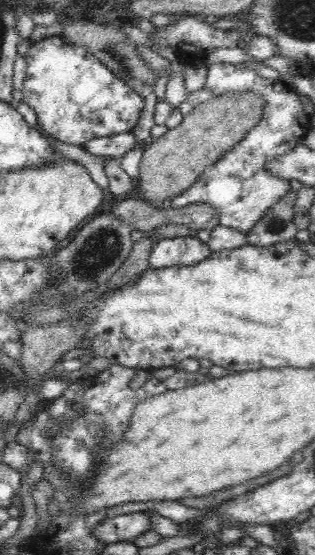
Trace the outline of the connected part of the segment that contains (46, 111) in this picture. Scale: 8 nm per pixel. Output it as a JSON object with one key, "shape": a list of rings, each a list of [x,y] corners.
{"shape":[[[47,37],[32,44],[24,58],[27,69],[22,85],[22,101],[37,114],[39,130],[51,139],[81,147],[91,139],[131,132],[137,126],[141,112],[145,109],[143,97],[135,86],[115,76],[111,69],[85,47],[69,43],[63,37]]]}

